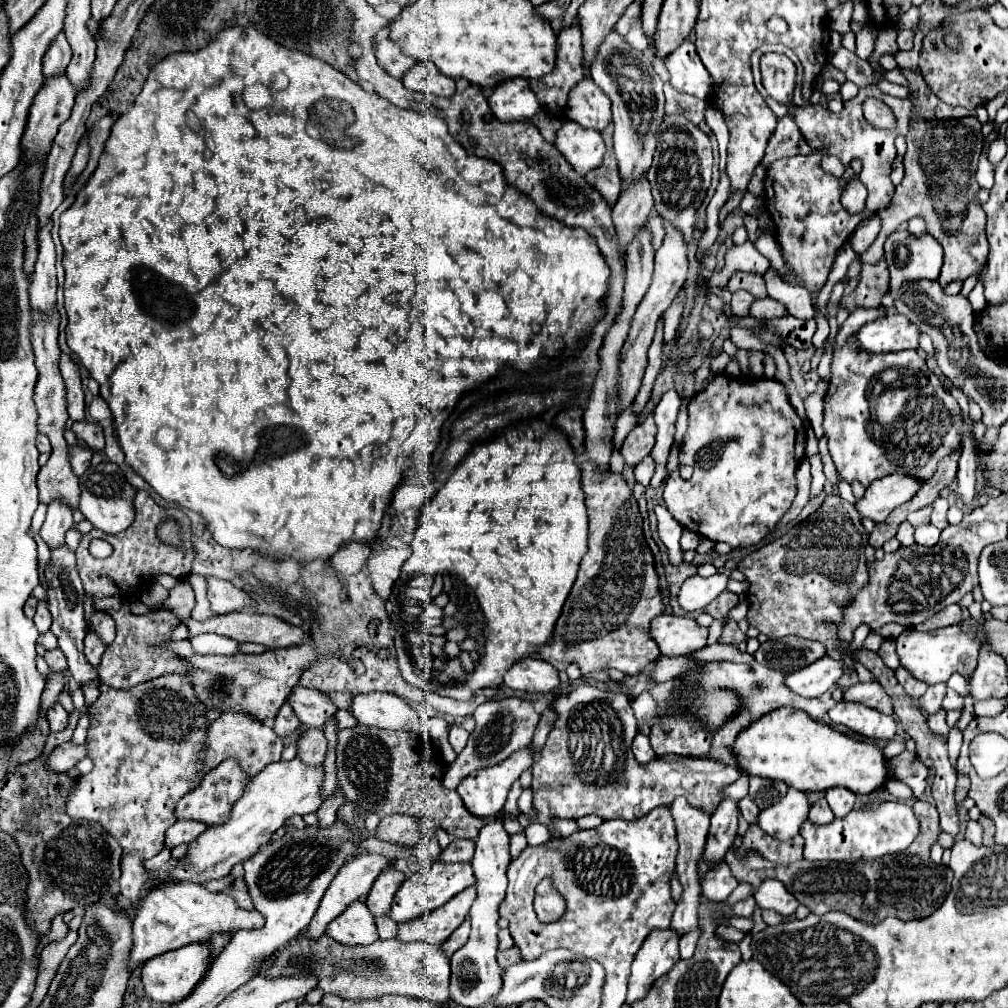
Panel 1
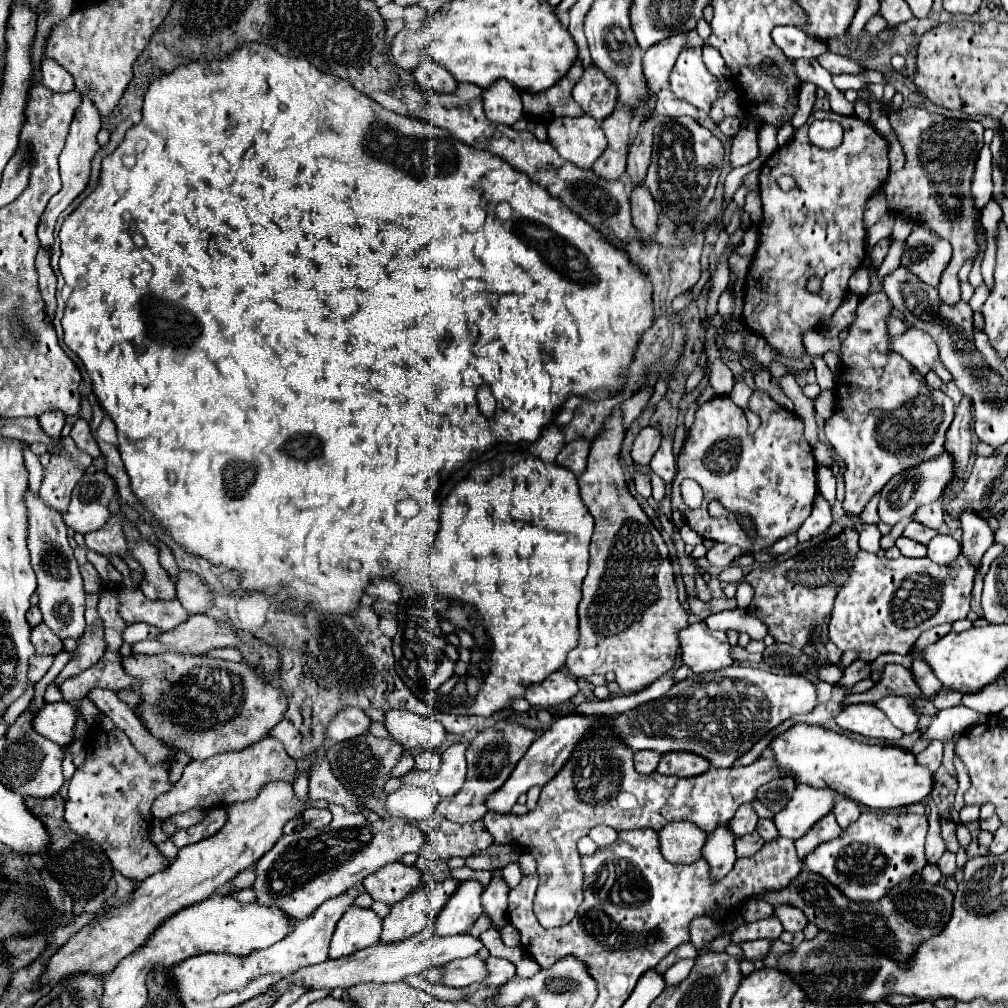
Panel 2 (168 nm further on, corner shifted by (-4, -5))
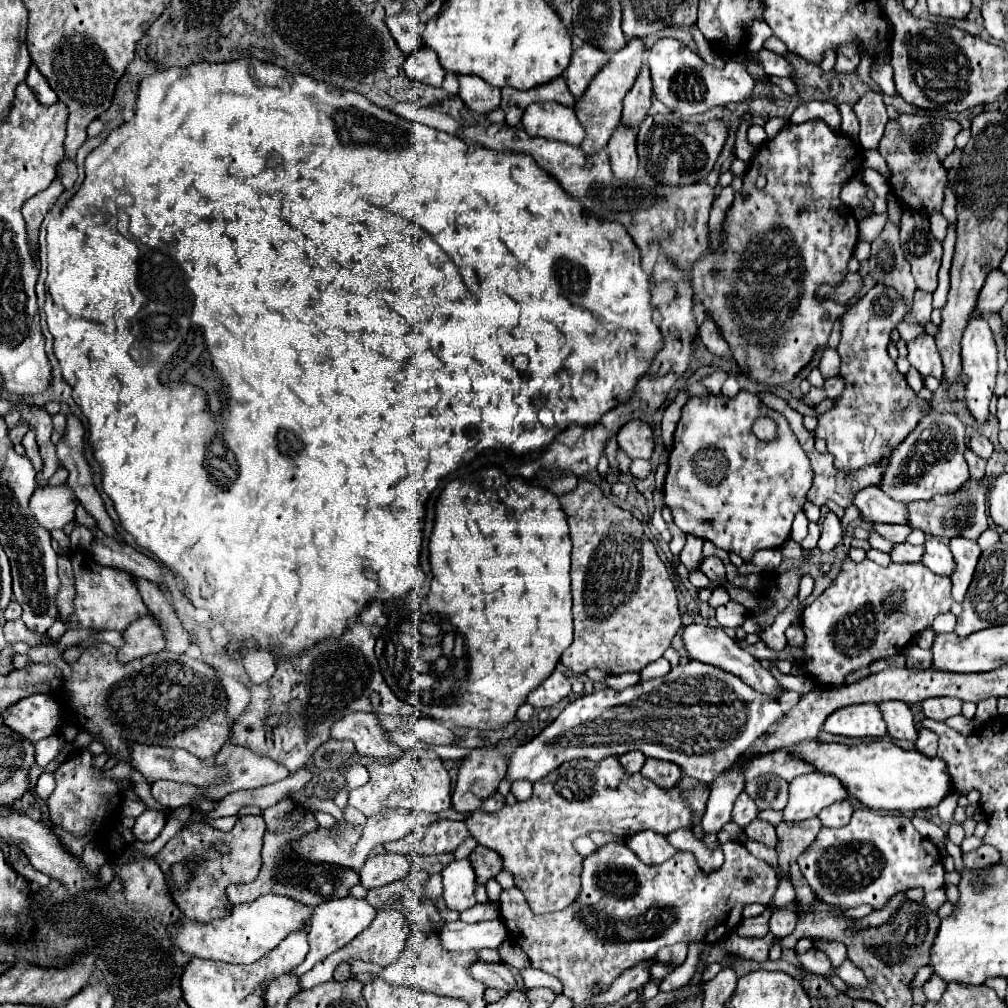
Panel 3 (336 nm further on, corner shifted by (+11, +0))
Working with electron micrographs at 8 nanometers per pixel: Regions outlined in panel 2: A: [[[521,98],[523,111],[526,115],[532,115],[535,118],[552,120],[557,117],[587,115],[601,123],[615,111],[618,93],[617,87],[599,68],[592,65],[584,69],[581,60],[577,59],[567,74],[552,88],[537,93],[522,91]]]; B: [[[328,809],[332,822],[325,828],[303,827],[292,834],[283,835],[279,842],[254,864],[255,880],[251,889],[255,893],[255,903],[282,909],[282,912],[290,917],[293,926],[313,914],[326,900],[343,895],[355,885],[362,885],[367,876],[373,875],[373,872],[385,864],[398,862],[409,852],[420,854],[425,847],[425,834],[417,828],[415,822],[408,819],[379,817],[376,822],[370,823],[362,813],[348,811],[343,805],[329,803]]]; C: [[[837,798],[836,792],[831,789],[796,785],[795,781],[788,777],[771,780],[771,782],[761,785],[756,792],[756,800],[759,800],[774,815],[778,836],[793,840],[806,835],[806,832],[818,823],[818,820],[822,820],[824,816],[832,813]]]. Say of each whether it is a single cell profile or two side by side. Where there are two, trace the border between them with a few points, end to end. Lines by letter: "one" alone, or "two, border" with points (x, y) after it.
A: two, border (584, 69), (578, 82), (571, 90), (572, 99), (584, 114)
B: one
C: two, border (796, 785), (786, 805), (773, 814)

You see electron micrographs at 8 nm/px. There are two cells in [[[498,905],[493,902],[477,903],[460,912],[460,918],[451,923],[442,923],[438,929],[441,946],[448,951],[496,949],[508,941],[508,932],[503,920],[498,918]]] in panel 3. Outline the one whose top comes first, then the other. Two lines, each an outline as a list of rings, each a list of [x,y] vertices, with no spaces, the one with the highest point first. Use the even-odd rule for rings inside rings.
[[[493,902],[477,903],[470,909],[460,912],[459,920],[466,923],[478,923],[484,920],[497,919],[499,916],[498,905]]]
[[[492,919],[478,923],[457,920],[442,923],[438,929],[441,946],[448,951],[470,951],[490,948],[496,949],[508,941],[508,932],[503,920]]]

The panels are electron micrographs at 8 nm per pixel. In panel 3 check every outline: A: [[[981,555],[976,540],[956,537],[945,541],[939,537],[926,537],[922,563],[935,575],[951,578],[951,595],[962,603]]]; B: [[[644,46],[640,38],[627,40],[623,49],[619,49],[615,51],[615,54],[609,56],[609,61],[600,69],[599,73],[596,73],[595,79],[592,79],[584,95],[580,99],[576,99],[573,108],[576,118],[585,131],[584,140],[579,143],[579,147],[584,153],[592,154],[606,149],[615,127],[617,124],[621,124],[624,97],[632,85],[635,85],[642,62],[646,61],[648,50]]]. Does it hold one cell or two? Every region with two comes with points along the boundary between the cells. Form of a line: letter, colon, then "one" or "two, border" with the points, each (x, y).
A: two, border (948, 541), (947, 543), (956, 566), (951, 577)
B: one

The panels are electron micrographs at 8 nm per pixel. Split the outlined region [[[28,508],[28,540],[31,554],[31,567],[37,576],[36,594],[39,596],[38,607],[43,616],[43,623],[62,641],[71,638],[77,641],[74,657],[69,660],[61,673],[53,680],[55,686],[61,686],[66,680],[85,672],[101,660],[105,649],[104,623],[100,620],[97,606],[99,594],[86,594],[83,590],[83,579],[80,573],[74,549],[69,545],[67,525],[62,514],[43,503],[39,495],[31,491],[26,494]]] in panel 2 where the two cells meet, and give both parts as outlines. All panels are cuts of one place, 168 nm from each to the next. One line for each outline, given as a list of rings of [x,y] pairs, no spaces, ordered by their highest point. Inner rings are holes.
[[[31,491],[26,494],[28,508],[28,540],[31,554],[31,567],[37,576],[36,594],[39,596],[38,607],[43,616],[43,623],[62,641],[71,638],[79,641],[87,626],[84,618],[86,593],[74,549],[69,545],[67,525],[62,514],[43,503],[39,495]]]
[[[99,594],[86,595],[86,610],[84,618],[87,626],[83,636],[80,636],[77,641],[77,648],[74,650],[74,657],[69,660],[61,673],[53,680],[55,686],[61,686],[66,680],[70,680],[73,676],[85,672],[88,668],[97,664],[101,660],[105,649],[107,649],[104,641],[104,623],[100,620],[97,606],[99,601]]]

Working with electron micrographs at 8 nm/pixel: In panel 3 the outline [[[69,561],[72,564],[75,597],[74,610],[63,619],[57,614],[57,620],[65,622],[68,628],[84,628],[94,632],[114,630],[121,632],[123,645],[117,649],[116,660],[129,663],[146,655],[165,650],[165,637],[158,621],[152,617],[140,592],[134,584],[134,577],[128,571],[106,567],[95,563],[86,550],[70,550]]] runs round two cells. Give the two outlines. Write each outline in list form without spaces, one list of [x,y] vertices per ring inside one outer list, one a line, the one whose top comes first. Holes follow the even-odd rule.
[[[70,550],[68,557],[70,557],[74,577],[74,610],[66,619],[57,614],[57,620],[64,621],[68,628],[84,628],[94,632],[104,630],[121,632],[134,620],[149,614],[133,582],[134,577],[128,571],[95,563],[86,550]]]
[[[150,614],[134,620],[124,631],[121,631],[123,645],[117,649],[116,660],[129,663],[146,655],[165,650],[165,637],[158,621]]]

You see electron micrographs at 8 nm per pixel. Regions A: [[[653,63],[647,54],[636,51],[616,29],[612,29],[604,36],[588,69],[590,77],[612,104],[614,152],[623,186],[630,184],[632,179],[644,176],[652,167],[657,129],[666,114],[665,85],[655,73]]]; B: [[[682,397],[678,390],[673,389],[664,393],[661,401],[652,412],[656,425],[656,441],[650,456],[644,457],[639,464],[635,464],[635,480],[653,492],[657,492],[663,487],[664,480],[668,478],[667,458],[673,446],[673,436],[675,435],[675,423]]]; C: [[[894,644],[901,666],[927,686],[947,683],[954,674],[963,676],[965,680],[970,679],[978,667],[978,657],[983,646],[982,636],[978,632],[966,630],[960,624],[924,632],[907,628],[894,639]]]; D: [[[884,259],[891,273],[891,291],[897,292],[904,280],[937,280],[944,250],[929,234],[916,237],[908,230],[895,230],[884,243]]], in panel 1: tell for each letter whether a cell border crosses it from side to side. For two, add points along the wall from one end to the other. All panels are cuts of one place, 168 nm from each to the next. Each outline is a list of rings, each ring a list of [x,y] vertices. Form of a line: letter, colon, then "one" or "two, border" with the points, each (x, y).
A: one
B: two, border (650, 456), (655, 466), (654, 473), (649, 482), (650, 488)
C: one
D: one

